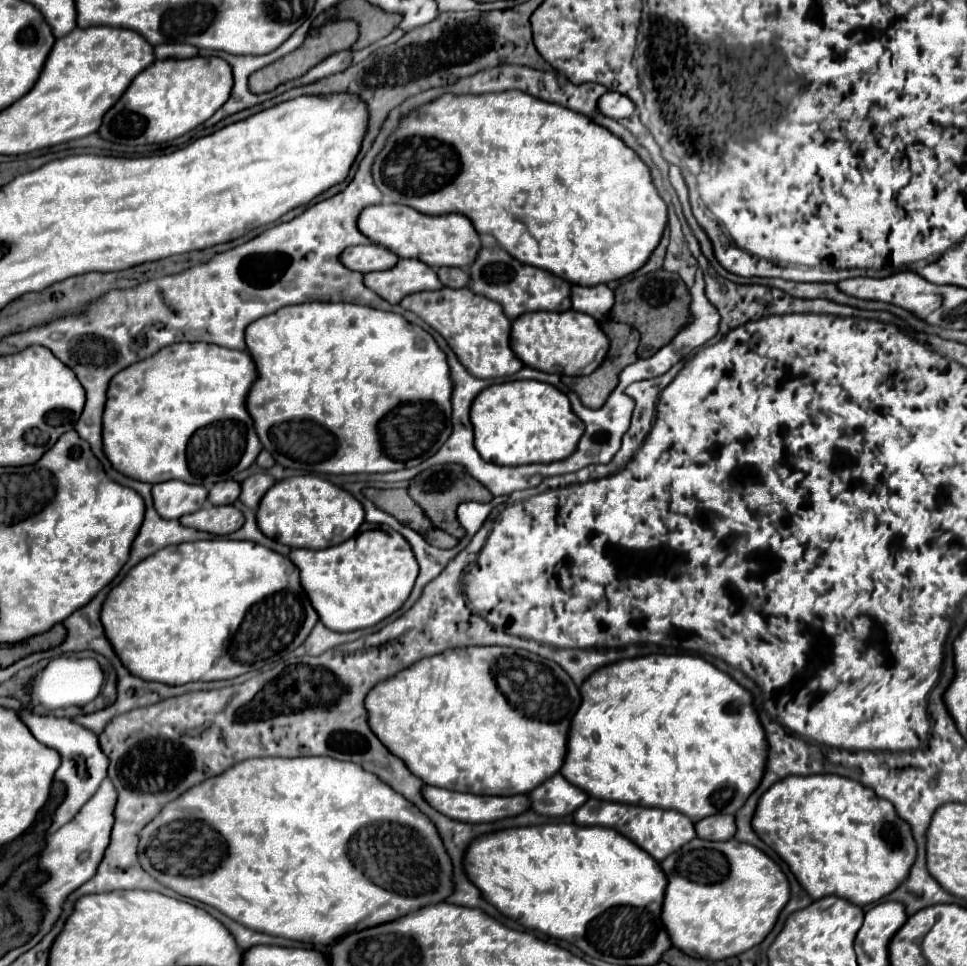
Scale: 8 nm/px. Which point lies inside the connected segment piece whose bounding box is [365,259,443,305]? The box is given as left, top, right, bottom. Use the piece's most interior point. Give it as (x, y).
(409, 276)

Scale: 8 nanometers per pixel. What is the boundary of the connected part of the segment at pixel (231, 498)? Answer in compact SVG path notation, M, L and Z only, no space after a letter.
M235 479L219 481L209 491L209 503L211 505L229 505L229 503L235 503L239 499L239 493L241 493L239 481L235 481Z

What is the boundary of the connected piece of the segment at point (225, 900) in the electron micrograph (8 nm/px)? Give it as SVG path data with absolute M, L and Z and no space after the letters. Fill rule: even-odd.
M273 757L273 759L249 759L233 765L219 777L211 777L191 787L179 799L167 803L163 811L141 831L137 857L149 875L153 875L159 883L171 887L173 891L197 899L201 903L207 903L219 909L223 915L231 917L233 921L251 927L253 931L275 937L279 935L309 945L333 945L335 941L357 929L385 925L389 921L397 921L397 917L407 917L409 913L425 905L443 903L455 891L453 863L433 821L429 821L429 817L425 817L411 801L405 801L401 793L393 793L393 789L389 789L389 785L385 785L375 773L365 771L361 765L353 765L349 761L339 761L331 757L295 757L295 759Z

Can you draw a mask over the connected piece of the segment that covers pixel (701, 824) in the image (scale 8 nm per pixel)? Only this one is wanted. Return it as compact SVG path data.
M713 815L695 823L697 837L707 841L727 841L733 839L733 815Z

